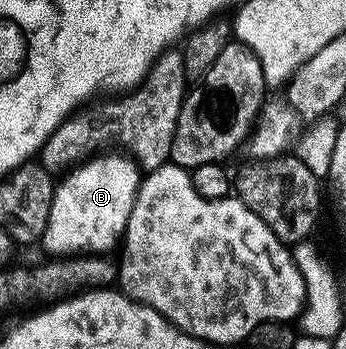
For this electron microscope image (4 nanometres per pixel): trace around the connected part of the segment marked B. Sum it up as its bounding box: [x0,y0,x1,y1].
[43,156,143,254]

